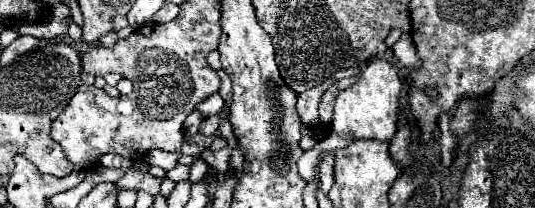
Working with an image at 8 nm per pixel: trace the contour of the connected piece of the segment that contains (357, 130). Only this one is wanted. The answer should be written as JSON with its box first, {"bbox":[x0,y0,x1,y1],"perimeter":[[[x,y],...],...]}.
{"bbox":[323,59,401,153],"perimeter":[[[373,59],[363,63],[359,81],[339,93],[335,103],[335,115],[331,123],[331,133],[323,139],[323,153],[331,153],[351,145],[355,139],[377,139],[377,141],[391,141],[397,131],[397,109],[399,109],[399,93],[401,93],[401,79],[397,71],[381,59]]]}

